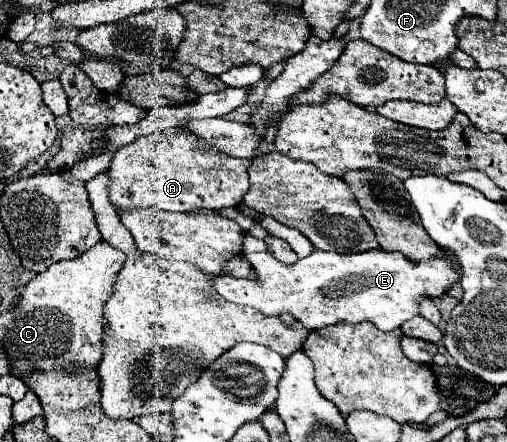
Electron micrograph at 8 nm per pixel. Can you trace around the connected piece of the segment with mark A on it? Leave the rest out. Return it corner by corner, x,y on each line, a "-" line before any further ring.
153,133
135,139
133,143
121,147
109,165
109,201
115,209
147,209
157,207
163,211
197,211
197,209
221,209
221,207
237,207
241,197
249,191
249,165
251,159
237,159
209,147
205,139
197,135
167,135

